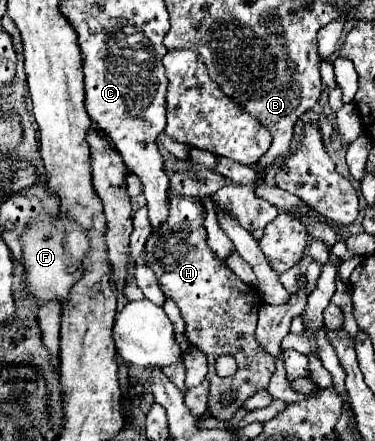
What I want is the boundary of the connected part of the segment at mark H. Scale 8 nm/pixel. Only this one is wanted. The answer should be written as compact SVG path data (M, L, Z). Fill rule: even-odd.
M173 197L169 199L169 219L153 229L153 233L149 235L147 243L145 243L145 249L143 249L143 261L145 265L155 273L163 293L167 297L171 297L179 309L181 309L181 315L185 319L185 335L189 339L191 345L195 345L197 349L201 349L205 355L207 355L207 361L209 361L209 381L211 381L211 391L209 391L209 409L213 413L215 419L219 421L227 421L231 419L243 405L243 401L253 395L255 391L259 389L267 389L267 383L271 379L271 375L275 373L275 359L263 351L263 347L257 343L253 331L255 331L255 325L257 325L257 311L261 307L261 297L259 293L245 285L231 269L227 269L225 265L221 265L215 255L211 253L211 249L207 247L207 229L203 225L205 221L205 205L201 199L193 199L193 197L177 197L177 201L173 203ZM221 355L233 355L235 361L237 361L237 371L235 375L231 377L219 377L215 373L215 361L221 357ZM227 391L235 391L235 399L233 403L223 403L223 395Z

